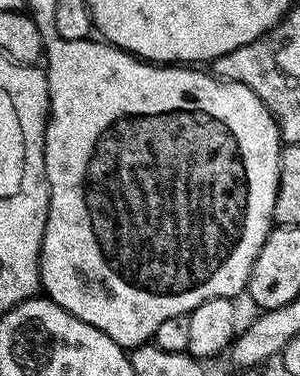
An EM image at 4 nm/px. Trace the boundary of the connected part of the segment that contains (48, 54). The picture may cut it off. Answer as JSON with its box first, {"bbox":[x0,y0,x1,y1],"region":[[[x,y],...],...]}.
{"bbox":[41,37,283,348],"region":[[[92,37],[83,40],[67,40],[60,38],[52,44],[45,44],[44,61],[49,61],[47,65],[47,77],[49,79],[49,121],[45,124],[45,178],[49,182],[49,219],[45,225],[45,235],[41,245],[41,290],[54,302],[63,307],[71,316],[79,316],[83,324],[91,324],[99,328],[99,332],[107,332],[115,344],[126,348],[136,348],[146,345],[152,339],[155,328],[163,324],[163,320],[168,320],[171,316],[189,314],[196,306],[203,304],[212,298],[232,298],[238,297],[237,293],[244,291],[249,284],[249,273],[255,264],[255,256],[259,256],[259,248],[267,240],[269,231],[273,229],[273,209],[275,208],[275,196],[279,188],[279,172],[281,171],[281,151],[283,143],[281,133],[277,130],[277,122],[271,116],[269,109],[247,88],[238,82],[226,82],[225,79],[217,77],[212,72],[206,72],[201,68],[190,68],[185,64],[154,64],[146,62],[140,58],[134,58],[132,54],[121,50],[118,46],[111,46],[104,40],[93,42]]]}

